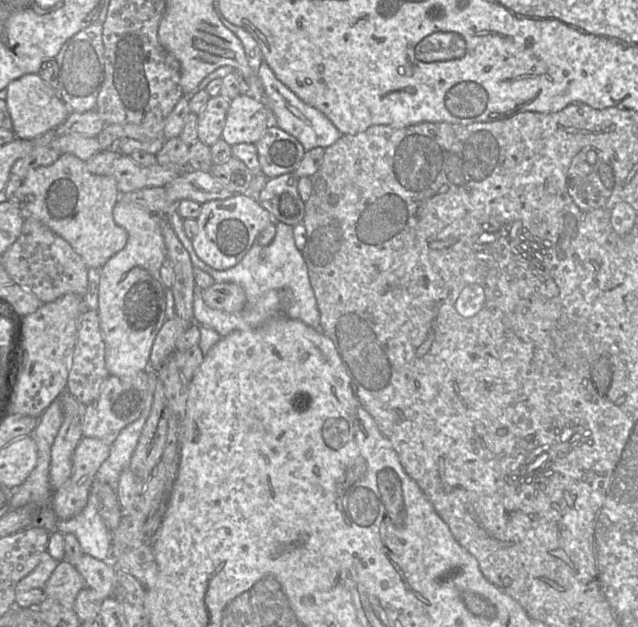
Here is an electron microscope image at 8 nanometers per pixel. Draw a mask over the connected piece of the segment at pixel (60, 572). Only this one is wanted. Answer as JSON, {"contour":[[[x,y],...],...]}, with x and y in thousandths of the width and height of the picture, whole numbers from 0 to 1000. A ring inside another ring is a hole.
{"contour":[[[97,893],[91,896],[67,941],[72,951],[114,973],[119,952],[132,936],[135,930],[122,909],[108,895]]]}

